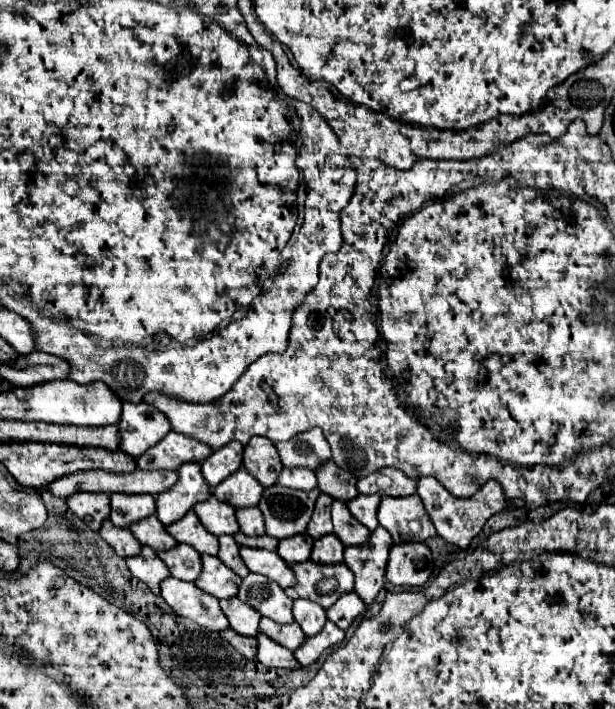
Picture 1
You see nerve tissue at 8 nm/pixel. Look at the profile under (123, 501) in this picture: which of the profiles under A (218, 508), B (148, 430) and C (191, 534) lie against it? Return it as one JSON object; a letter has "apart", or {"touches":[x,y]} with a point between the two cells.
{"A":"apart","B":"apart","C":"apart"}

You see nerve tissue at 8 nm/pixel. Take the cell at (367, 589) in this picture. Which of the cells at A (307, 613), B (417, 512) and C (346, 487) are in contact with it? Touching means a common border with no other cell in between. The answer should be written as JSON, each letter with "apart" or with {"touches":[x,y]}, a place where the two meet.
{"A":"apart","B":{"touches":[388,533]},"C":"apart"}

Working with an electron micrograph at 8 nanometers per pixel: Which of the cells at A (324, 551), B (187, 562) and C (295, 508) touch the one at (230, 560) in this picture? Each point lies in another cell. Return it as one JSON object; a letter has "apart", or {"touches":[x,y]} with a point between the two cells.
{"A":"apart","B":"apart","C":"apart"}

